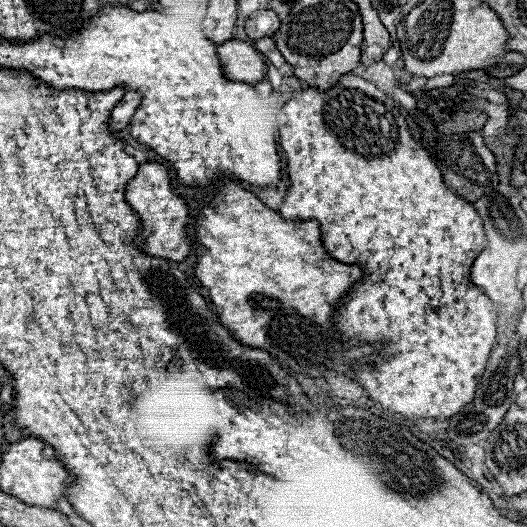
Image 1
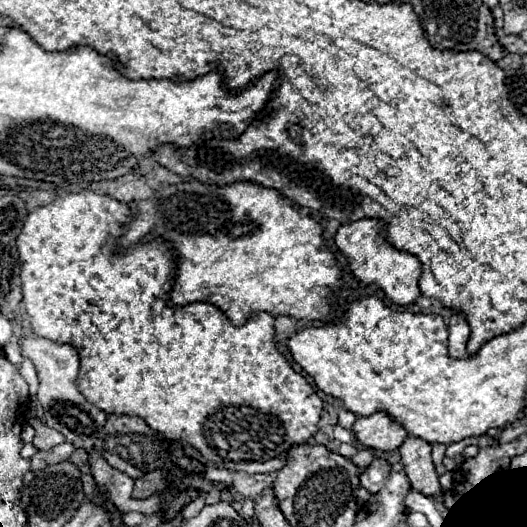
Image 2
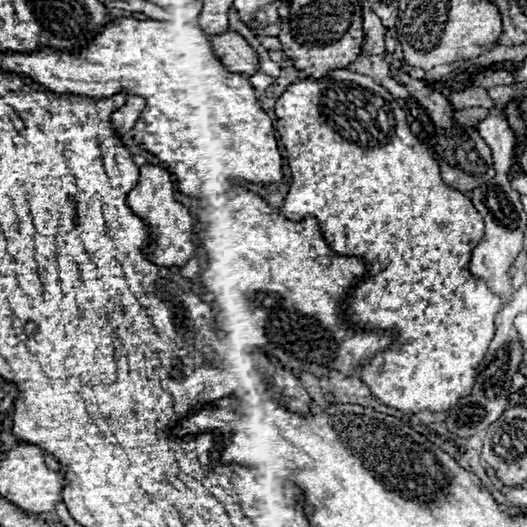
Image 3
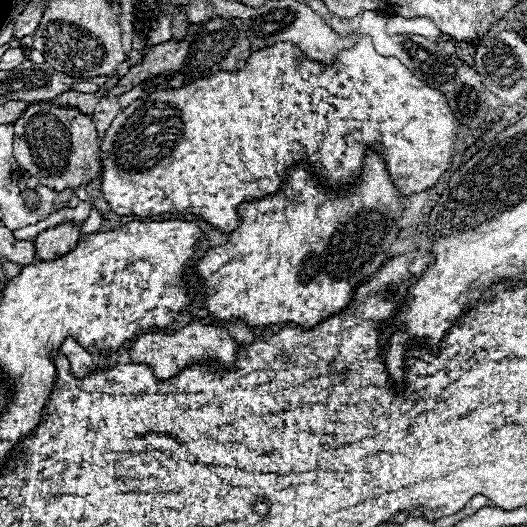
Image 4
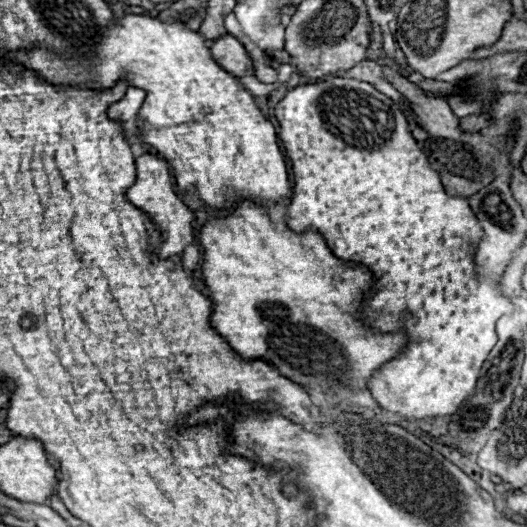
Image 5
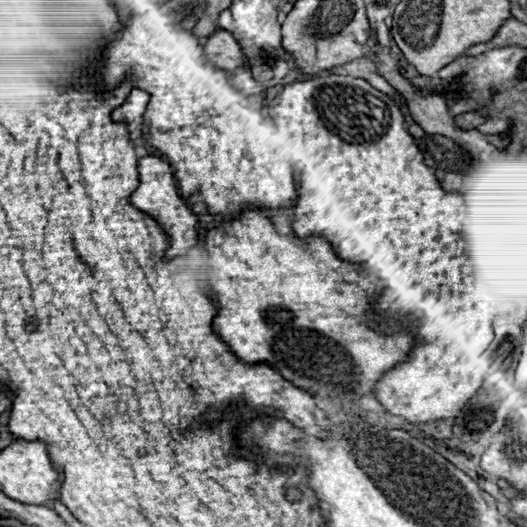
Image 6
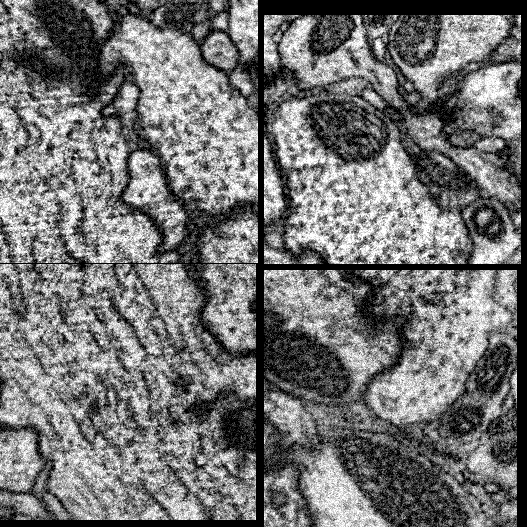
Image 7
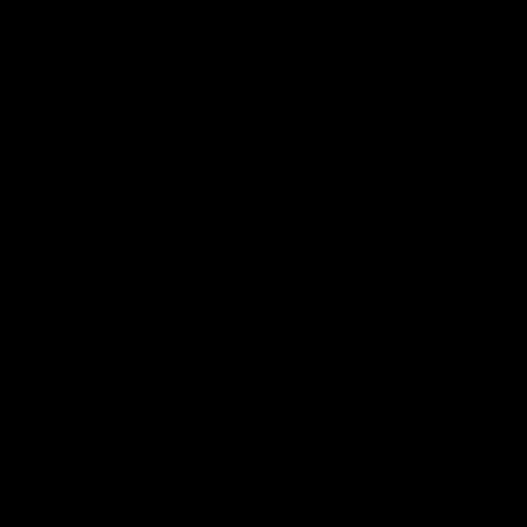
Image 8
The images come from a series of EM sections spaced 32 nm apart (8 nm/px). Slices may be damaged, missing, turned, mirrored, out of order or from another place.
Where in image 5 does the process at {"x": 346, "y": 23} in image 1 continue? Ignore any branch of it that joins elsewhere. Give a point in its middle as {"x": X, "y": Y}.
{"x": 329, "y": 34}

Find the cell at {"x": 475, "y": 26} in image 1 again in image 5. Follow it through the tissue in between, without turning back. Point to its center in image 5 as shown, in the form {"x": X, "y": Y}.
{"x": 439, "y": 29}

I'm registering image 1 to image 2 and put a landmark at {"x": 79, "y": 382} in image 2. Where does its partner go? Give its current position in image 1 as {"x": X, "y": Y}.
{"x": 482, "y": 244}

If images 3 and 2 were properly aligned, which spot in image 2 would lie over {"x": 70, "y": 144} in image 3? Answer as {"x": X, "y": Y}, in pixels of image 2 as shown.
{"x": 494, "y": 285}

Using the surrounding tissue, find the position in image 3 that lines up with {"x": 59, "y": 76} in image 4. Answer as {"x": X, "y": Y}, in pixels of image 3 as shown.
{"x": 393, "y": 12}

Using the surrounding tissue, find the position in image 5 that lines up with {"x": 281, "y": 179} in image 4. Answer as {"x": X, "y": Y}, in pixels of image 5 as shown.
{"x": 350, "y": 259}

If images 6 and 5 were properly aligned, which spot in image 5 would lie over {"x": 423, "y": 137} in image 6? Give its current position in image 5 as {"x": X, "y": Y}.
{"x": 427, "y": 140}

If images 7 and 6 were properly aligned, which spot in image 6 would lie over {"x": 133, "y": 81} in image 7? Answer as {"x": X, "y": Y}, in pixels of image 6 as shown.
{"x": 143, "y": 85}

